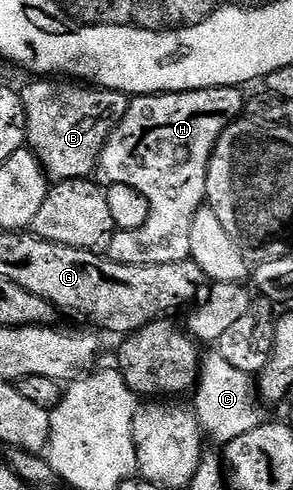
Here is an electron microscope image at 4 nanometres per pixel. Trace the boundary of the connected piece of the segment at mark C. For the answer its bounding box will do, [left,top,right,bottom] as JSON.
[192,352,264,446]

